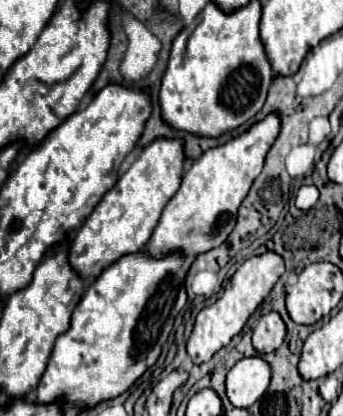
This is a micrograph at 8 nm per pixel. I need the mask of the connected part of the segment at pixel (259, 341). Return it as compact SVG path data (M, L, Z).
M276 312L262 314L252 332L252 346L258 354L270 354L280 348L286 336L286 326Z

